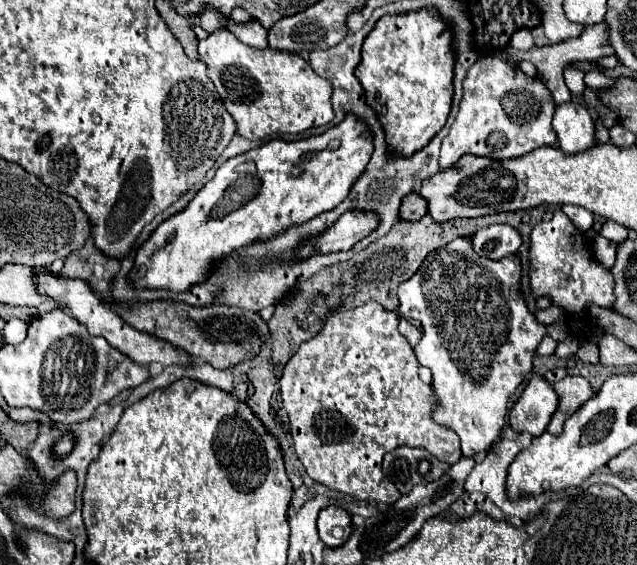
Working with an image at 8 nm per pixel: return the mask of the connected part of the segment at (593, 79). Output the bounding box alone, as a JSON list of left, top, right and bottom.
[584,71,616,89]

